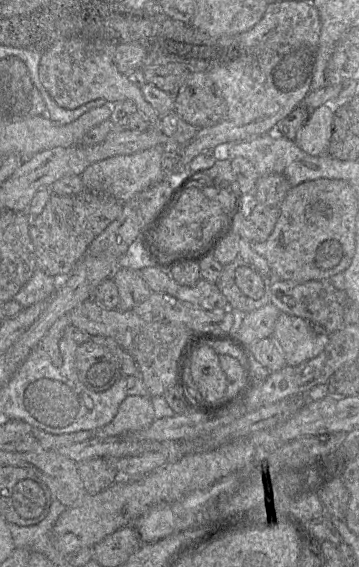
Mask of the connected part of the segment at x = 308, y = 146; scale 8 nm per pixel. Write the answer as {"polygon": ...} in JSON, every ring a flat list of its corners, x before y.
{"polygon":[[321,105,311,111,294,140,300,149,313,156,327,154,334,112,332,105]]}

